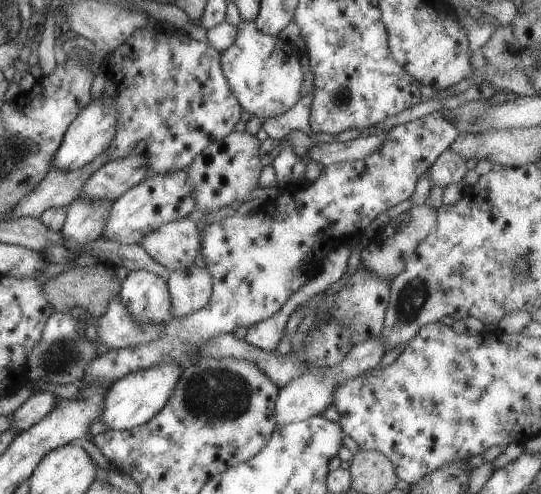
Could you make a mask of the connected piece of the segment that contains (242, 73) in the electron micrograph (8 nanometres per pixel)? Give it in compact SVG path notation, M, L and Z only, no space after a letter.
M241 20L236 28L234 41L219 52L220 67L231 94L242 110L259 118L273 118L282 115L300 98L302 71L298 59L288 55L284 49L276 49L280 38L263 34L253 21Z

